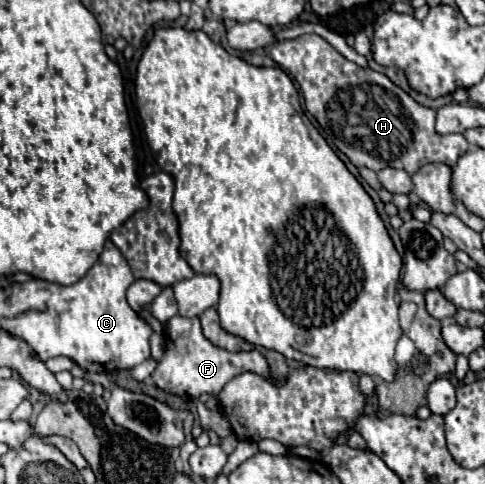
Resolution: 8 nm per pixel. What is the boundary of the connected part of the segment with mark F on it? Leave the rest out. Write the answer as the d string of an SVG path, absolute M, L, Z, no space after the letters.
M174 316L164 324L166 330L166 348L162 358L158 360L156 370L152 372L152 382L168 394L176 394L180 398L200 398L200 394L218 394L226 382L234 376L250 370L262 374L270 380L268 362L260 352L228 352L216 348L208 342L200 330L198 318L182 318Z

